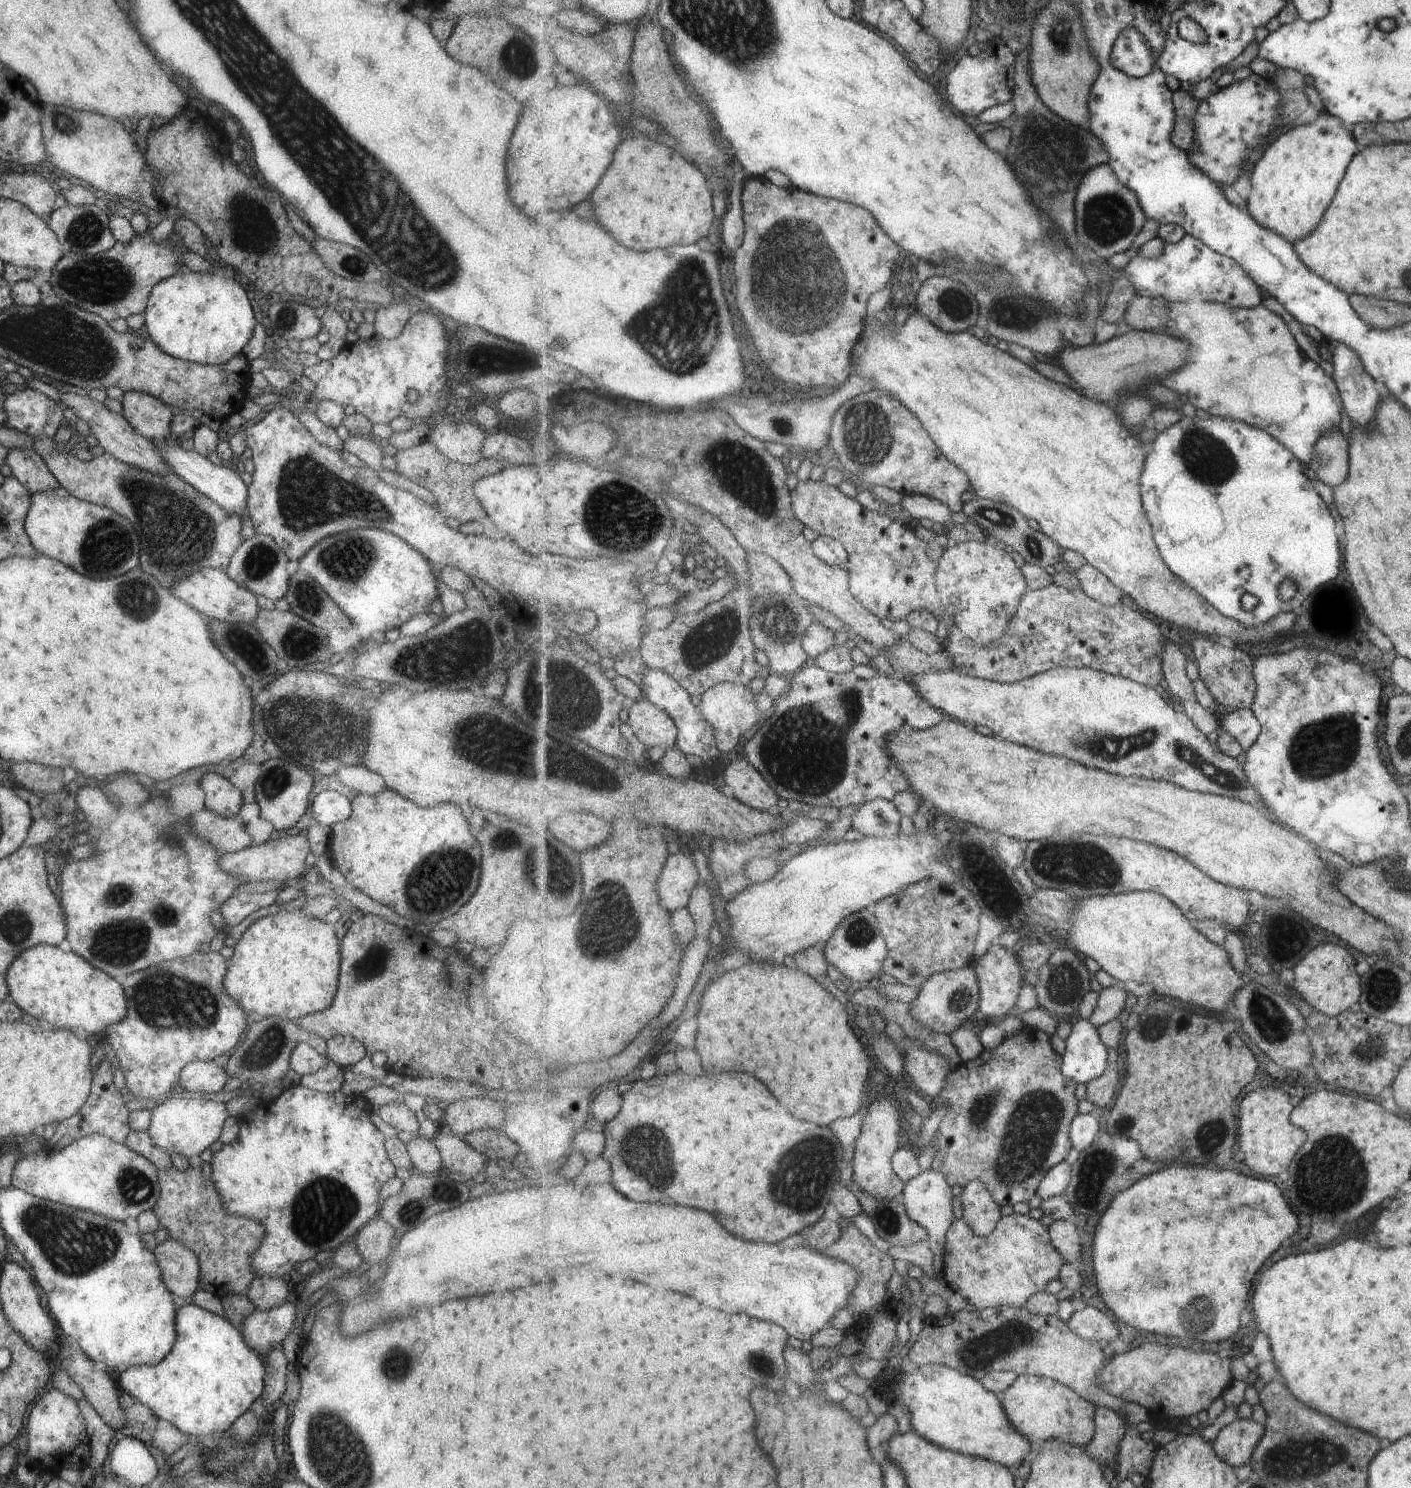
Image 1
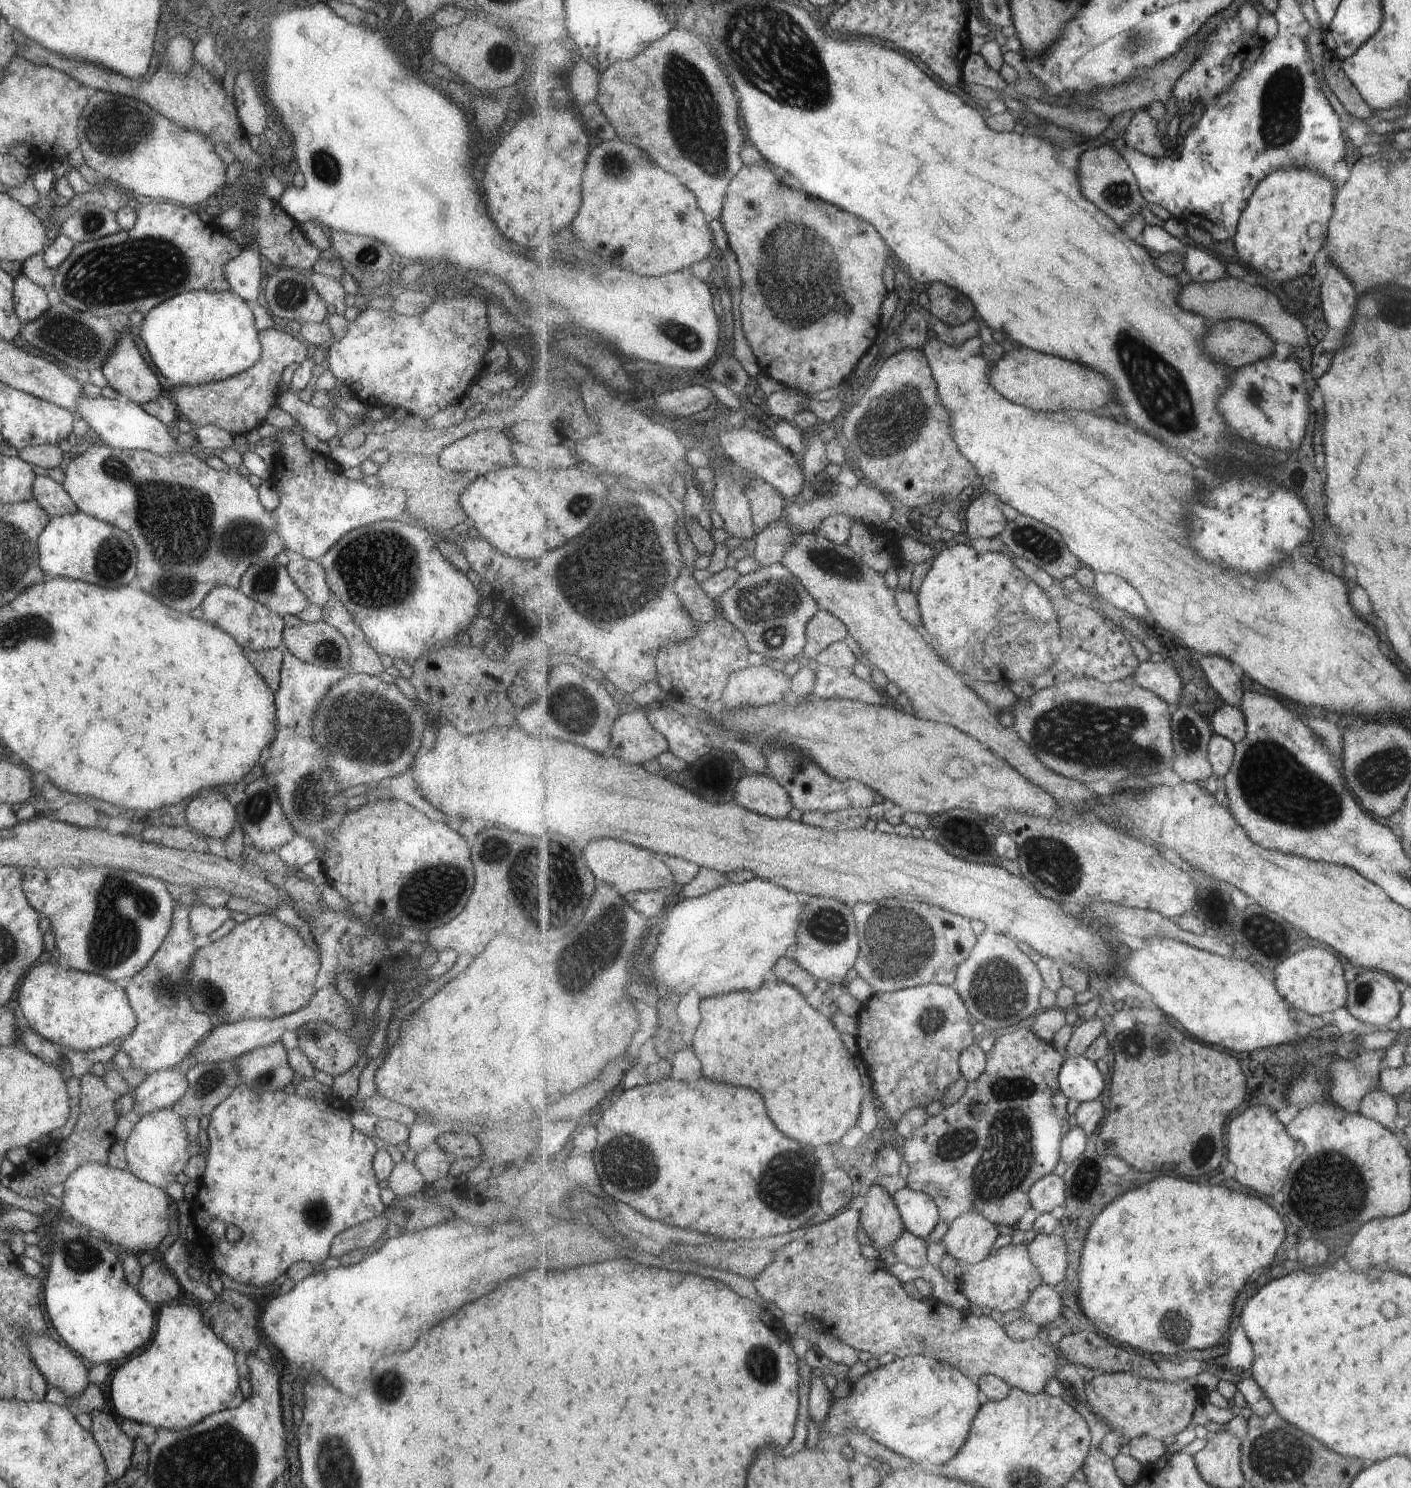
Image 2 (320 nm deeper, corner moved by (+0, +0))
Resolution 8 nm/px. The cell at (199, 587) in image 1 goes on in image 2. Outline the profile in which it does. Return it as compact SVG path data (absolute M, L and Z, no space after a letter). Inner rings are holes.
M217 586L209 590L200 608L202 619L227 632L245 653L281 647L281 632L284 626L282 618L252 597L241 594L238 589Z

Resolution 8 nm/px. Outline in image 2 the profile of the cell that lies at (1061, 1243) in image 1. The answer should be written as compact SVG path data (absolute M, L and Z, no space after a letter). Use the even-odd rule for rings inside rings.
M1039 1234L1029 1245L1029 1256L1039 1268L1044 1284L1057 1286L1067 1278L1067 1246L1062 1236Z

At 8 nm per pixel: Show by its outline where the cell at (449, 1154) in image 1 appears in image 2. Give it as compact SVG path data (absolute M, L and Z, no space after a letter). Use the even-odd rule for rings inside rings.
M437 1142L429 1144L429 1148L421 1150L413 1160L413 1166L421 1172L425 1184L439 1181L443 1177L451 1176L450 1169L453 1158L447 1155Z

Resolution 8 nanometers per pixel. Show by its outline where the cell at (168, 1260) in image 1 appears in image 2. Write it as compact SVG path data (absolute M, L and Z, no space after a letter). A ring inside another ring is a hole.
M158 1257L142 1268L138 1292L152 1306L169 1302L177 1296L180 1285L171 1270Z

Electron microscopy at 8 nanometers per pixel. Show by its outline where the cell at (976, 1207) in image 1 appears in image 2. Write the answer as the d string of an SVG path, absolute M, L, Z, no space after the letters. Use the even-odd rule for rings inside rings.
M971 1210L950 1225L944 1237L945 1250L957 1264L979 1264L989 1257L998 1236L995 1224L989 1218L979 1210Z

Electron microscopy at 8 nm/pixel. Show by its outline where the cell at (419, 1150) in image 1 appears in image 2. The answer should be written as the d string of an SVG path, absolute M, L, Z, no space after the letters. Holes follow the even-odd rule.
M401 1160L394 1164L387 1180L387 1187L396 1198L414 1196L425 1185L421 1172L413 1166L413 1162Z

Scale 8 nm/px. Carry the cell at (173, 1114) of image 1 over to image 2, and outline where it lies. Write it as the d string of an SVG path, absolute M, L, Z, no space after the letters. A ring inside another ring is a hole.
M170 1107L157 1108L140 1116L124 1141L126 1169L143 1182L165 1190L165 1186L175 1182L175 1176L183 1171L189 1160L187 1153L185 1118L181 1118Z

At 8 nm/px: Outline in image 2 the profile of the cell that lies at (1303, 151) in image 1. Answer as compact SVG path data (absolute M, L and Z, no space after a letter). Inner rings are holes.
M1293 166L1289 170L1271 172L1257 186L1255 194L1249 200L1247 209L1240 219L1234 246L1243 263L1277 284L1289 284L1291 280L1305 276L1313 266L1317 252L1324 249L1327 243L1329 218L1332 214L1336 190L1337 186L1325 174L1311 168Z

